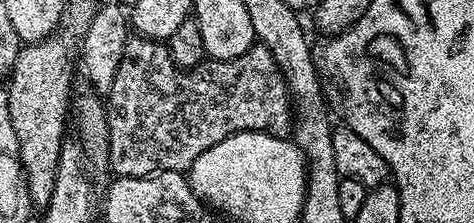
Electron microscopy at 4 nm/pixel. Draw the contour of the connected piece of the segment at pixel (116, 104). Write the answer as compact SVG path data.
M131 35L124 46L124 58L120 58L120 66L116 66L116 78L112 78L112 86L108 89L108 103L106 104L106 117L108 118L108 154L106 160L114 171L115 177L119 176L152 176L156 172L181 172L185 173L216 142L224 142L237 132L263 132L269 136L289 137L292 132L292 101L290 88L286 85L284 74L280 66L276 66L276 58L265 48L263 44L255 42L244 54L240 54L231 60L211 60L206 58L194 68L179 68L170 56L170 49L163 41L150 40L147 36Z

